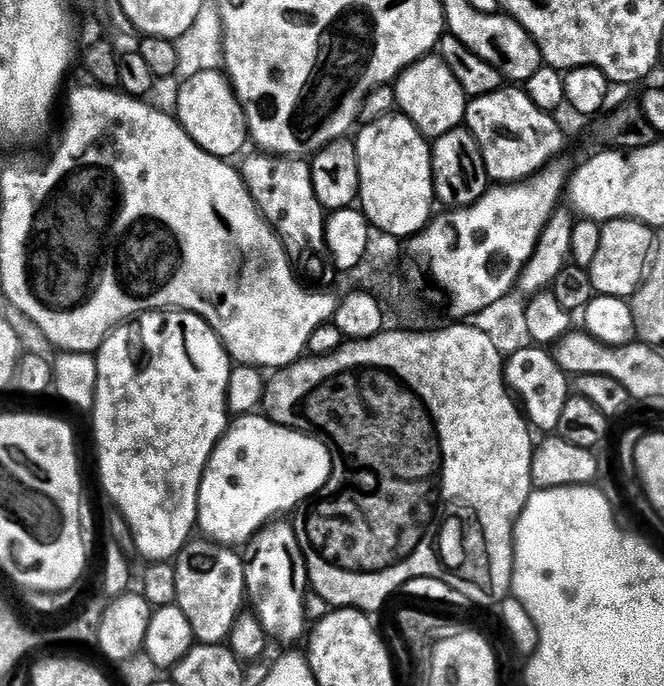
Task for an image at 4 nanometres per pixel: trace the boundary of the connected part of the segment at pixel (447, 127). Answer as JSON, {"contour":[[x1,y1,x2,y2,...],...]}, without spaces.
{"contour":[[429,54,416,60,401,72,394,81,396,92,395,107,409,120,429,141,436,140,442,134,450,134,450,130,464,124,464,115,470,99,462,90,458,78,446,66,446,62,438,54]]}

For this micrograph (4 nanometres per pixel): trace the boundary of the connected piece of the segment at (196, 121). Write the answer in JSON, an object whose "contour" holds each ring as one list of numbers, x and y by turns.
{"contour":[[223,71,194,74,194,78,183,81,179,87,174,115,186,134,190,134,193,142,211,156,239,157,245,151,244,143,247,145,250,140,248,119,227,75]]}

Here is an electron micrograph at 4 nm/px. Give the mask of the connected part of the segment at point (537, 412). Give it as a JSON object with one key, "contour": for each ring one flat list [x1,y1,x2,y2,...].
{"contour":[[544,346,520,349,507,357,504,378,515,399,522,405,529,425,537,433,540,431,540,434,555,433,562,409,566,407,570,395,570,377,560,369,555,355]]}

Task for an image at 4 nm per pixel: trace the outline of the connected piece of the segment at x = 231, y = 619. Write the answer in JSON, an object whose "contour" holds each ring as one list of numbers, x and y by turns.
{"contour":[[193,538,175,561,178,574,178,598,175,604,190,618,197,641,224,644,246,602,244,561,235,547,217,544,207,538]]}

